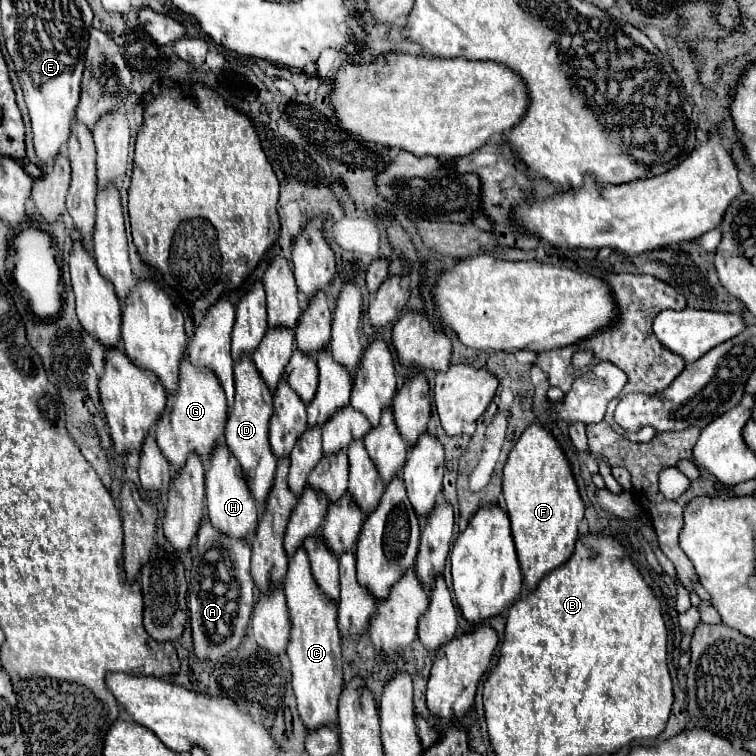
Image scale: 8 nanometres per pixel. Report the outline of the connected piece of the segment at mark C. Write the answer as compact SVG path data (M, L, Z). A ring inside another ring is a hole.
M298 548L298 552L288 558L288 572L282 582L282 590L292 620L286 656L290 660L292 688L298 698L298 712L308 730L322 724L334 724L338 718L338 698L344 686L336 602L330 600L322 588L318 588L304 548Z

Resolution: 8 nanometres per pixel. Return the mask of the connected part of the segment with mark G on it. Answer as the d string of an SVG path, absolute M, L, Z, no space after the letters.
M184 354L178 374L178 388L166 398L166 408L162 410L162 416L158 418L154 428L156 442L174 470L182 468L190 452L198 452L202 460L208 460L214 444L220 442L224 436L226 414L226 396L222 392L222 384L214 378L214 372L208 368L194 366L190 356Z

